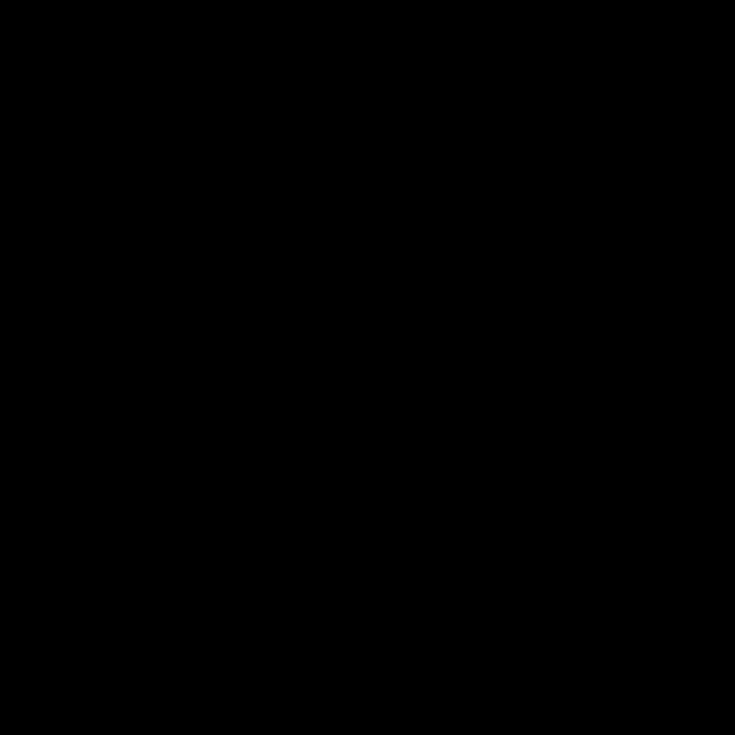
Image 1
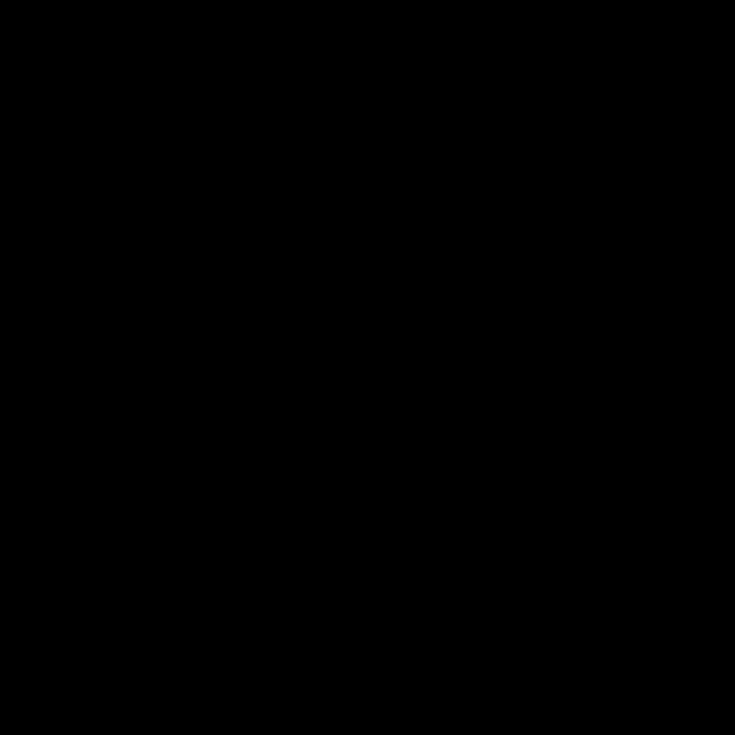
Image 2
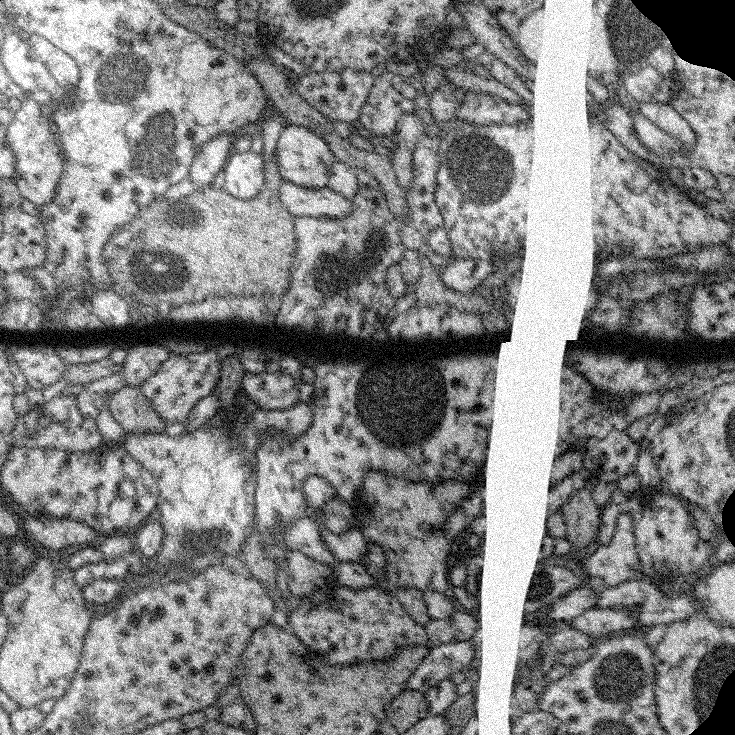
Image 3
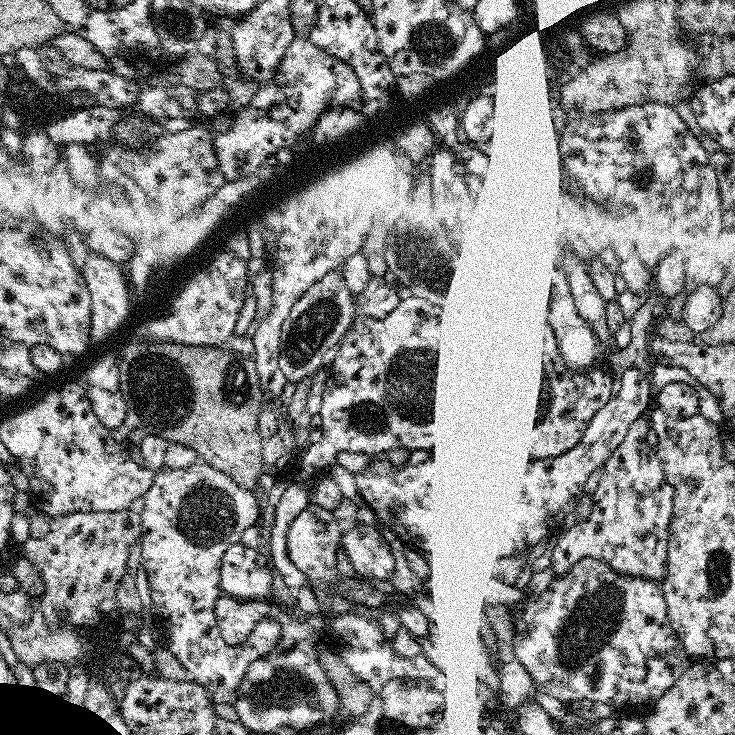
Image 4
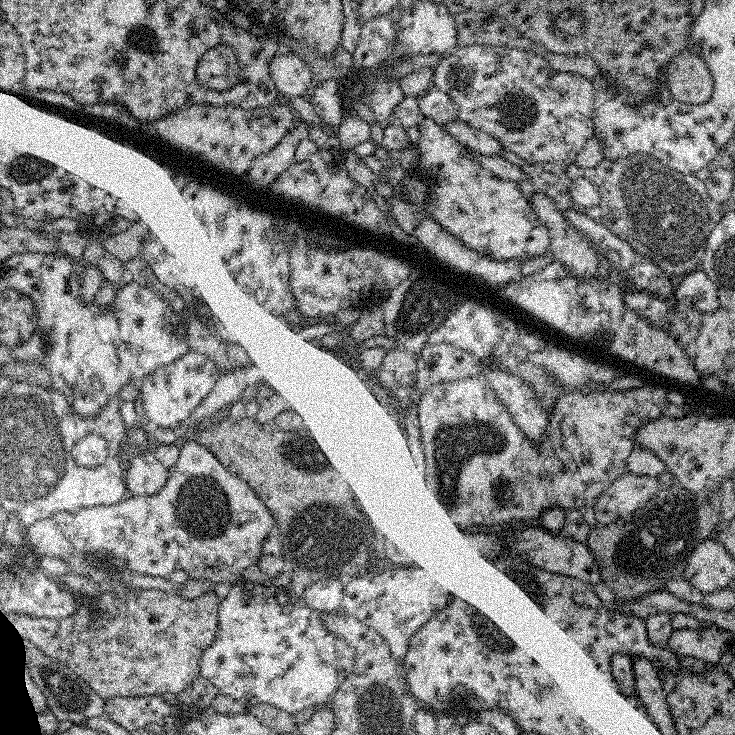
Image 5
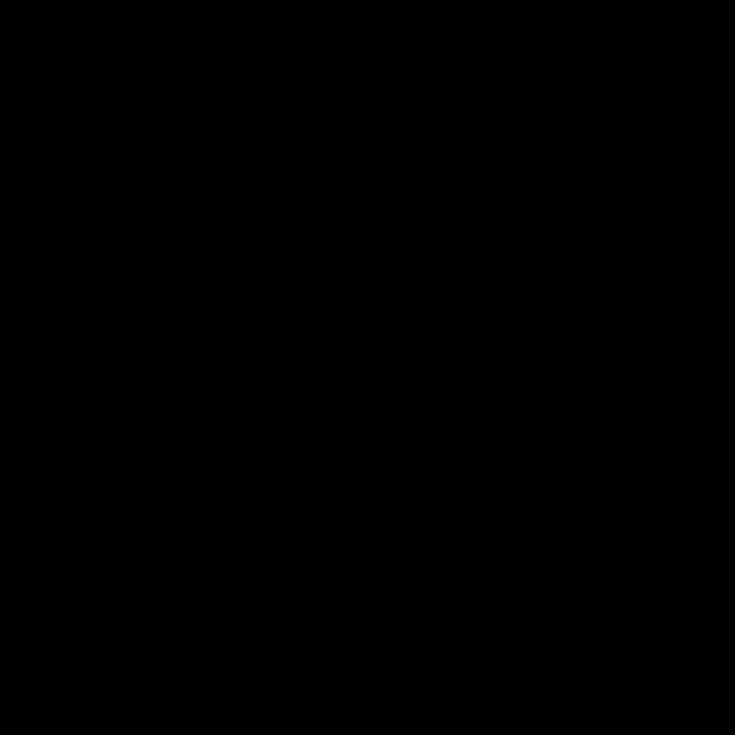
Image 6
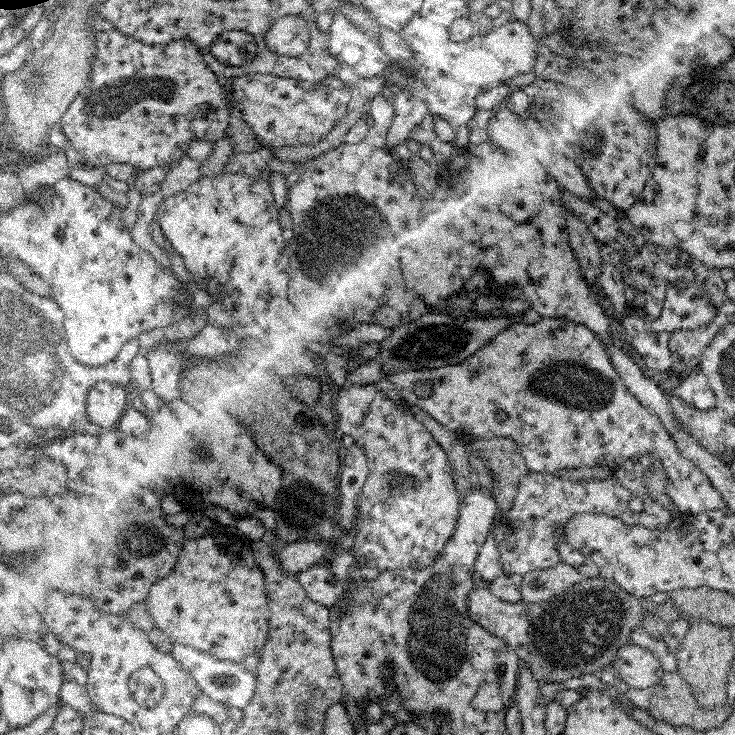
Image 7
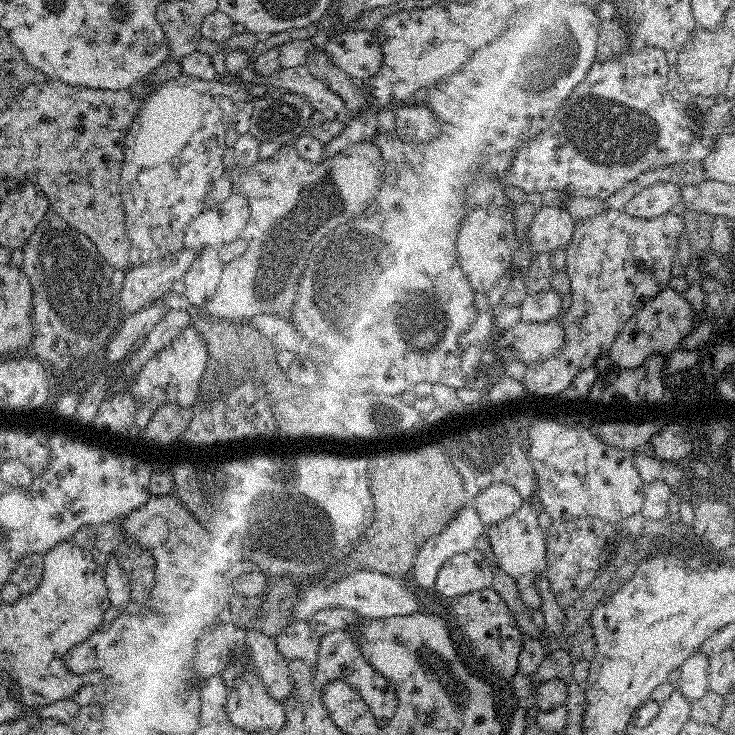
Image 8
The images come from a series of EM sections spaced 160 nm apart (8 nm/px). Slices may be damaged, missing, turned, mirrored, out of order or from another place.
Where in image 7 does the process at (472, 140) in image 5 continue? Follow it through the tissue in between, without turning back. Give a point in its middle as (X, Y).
(568, 174)

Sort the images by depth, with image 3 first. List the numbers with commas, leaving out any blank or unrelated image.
3, 8, 4, 5, 7

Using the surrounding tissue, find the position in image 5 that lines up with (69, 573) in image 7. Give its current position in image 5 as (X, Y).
(120, 662)

